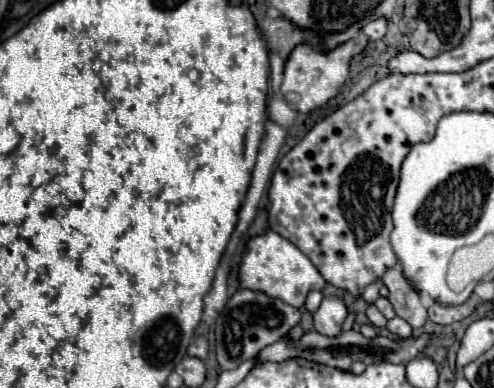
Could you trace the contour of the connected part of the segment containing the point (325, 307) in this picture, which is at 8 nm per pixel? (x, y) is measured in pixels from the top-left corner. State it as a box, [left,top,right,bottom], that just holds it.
[314,297,348,337]

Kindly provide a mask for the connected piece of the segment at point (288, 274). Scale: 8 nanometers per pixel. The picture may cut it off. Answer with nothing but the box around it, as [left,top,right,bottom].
[240,229,326,309]

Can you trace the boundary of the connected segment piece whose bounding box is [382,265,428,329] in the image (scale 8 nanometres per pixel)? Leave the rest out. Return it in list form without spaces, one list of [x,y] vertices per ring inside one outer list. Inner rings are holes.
[[[396,265],[396,267],[386,269],[382,281],[390,291],[388,299],[396,311],[396,315],[402,317],[404,321],[408,321],[416,329],[424,327],[424,323],[428,321],[428,311],[422,307],[420,295],[416,291],[412,291],[412,287],[408,287],[406,279],[402,277],[400,267]]]

